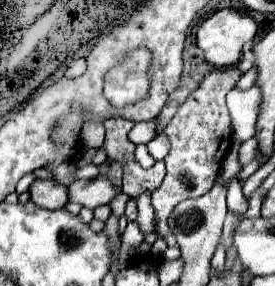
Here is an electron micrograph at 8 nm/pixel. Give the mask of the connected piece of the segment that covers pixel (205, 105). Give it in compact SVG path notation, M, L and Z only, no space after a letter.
M237 66L231 68L217 68L211 70L199 84L195 92L189 94L189 98L179 106L177 114L171 118L171 122L165 126L163 134L171 142L171 150L165 156L167 174L163 184L151 194L151 204L155 208L155 224L157 224L157 238L163 238L167 246L175 246L175 238L169 232L167 218L171 210L187 200L187 198L199 198L205 192L211 190L213 178L217 176L221 158L227 154L231 146L231 120L225 106L225 94L239 82L241 70Z

